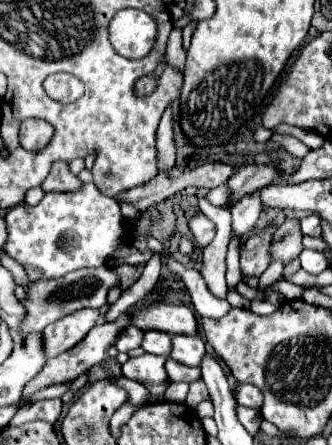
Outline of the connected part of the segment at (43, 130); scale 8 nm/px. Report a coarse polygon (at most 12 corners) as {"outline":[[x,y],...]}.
{"outline":[[45,120],[23,122],[21,144],[39,152],[53,138],[53,126]]}

